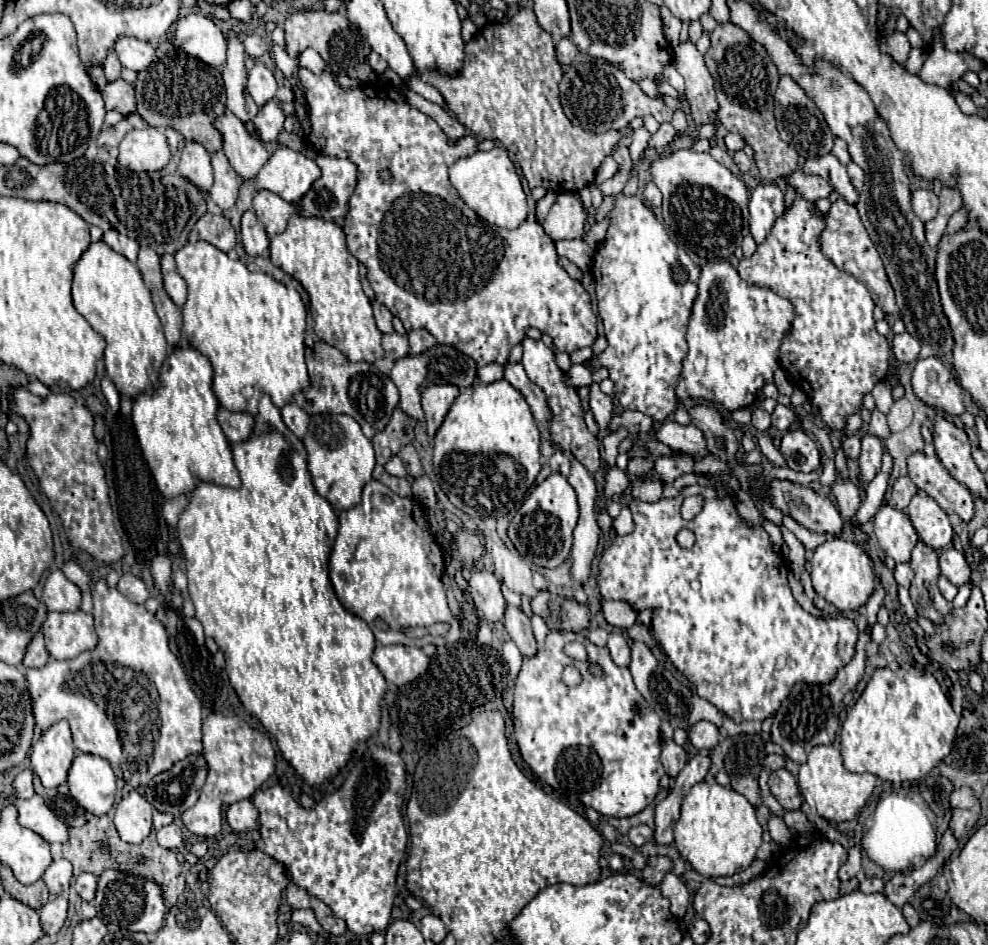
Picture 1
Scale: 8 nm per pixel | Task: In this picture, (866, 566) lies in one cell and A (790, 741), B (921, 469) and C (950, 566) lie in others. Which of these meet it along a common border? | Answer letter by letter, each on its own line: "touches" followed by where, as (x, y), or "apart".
A: touches (870, 595)
B: apart
C: apart

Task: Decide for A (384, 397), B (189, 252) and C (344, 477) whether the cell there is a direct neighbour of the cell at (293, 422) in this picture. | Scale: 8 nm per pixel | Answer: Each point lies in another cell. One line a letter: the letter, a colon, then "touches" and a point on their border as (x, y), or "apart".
A: touches (299, 406)
B: touches (285, 403)
C: touches (307, 427)

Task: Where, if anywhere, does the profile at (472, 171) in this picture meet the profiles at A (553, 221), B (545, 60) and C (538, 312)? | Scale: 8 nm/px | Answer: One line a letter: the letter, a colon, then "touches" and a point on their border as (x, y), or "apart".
A: apart
B: touches (518, 169)
C: touches (472, 208)

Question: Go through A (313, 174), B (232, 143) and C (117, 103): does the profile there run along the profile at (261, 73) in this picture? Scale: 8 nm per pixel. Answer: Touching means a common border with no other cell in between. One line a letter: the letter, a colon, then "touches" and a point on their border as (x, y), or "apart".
A: apart
B: apart
C: apart

